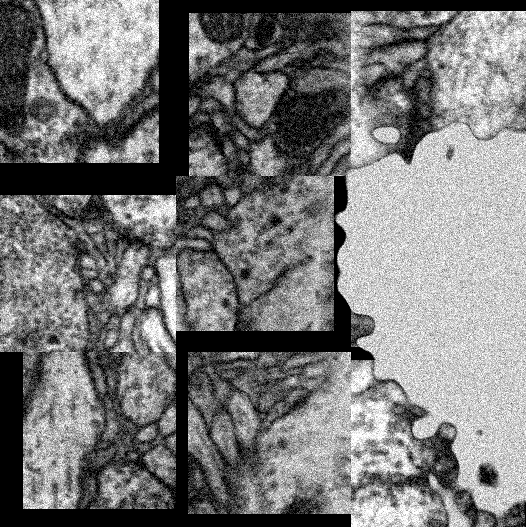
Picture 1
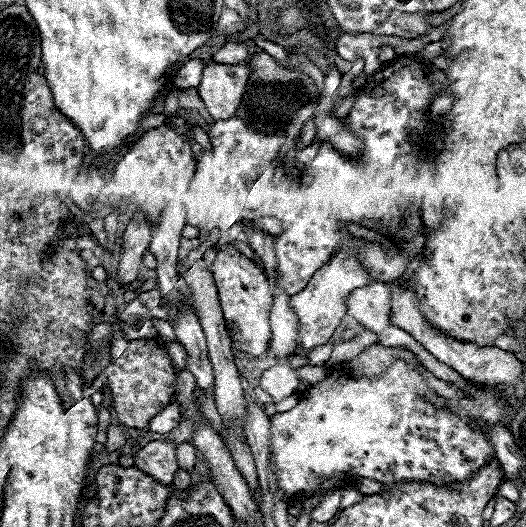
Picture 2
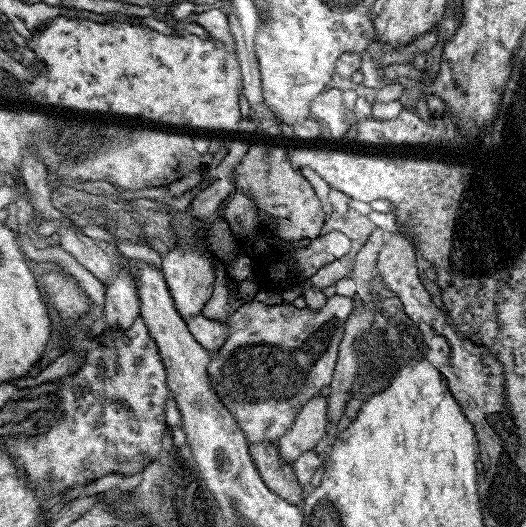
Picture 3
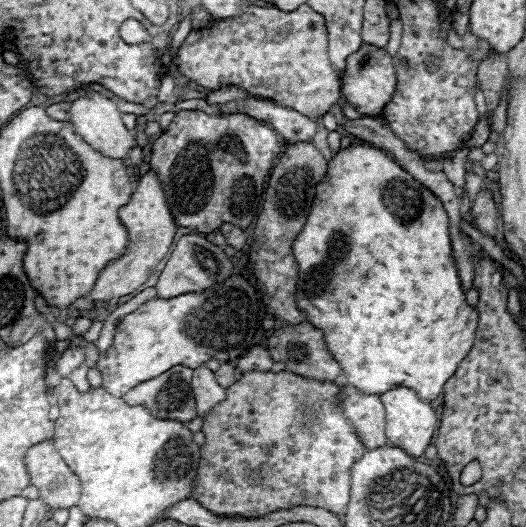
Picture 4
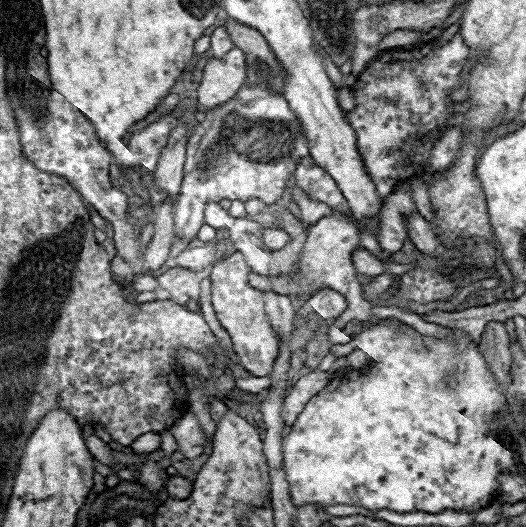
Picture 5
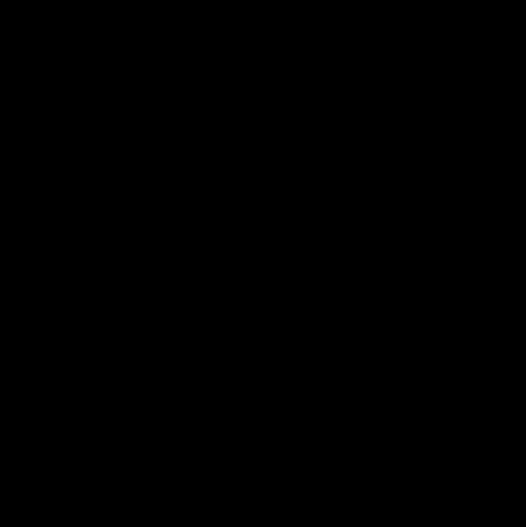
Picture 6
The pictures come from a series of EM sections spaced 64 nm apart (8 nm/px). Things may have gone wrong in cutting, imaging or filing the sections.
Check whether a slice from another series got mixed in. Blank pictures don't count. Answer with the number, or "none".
4

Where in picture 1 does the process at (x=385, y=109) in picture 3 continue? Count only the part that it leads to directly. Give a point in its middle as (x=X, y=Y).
(x=171, y=423)

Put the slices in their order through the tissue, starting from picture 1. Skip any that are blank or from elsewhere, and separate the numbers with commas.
1, 2, 5, 3

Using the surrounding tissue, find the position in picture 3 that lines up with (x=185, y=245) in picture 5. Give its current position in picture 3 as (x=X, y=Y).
(x=344, y=257)

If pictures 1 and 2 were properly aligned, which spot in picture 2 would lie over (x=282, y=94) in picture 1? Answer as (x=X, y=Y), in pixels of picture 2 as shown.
(x=250, y=83)

